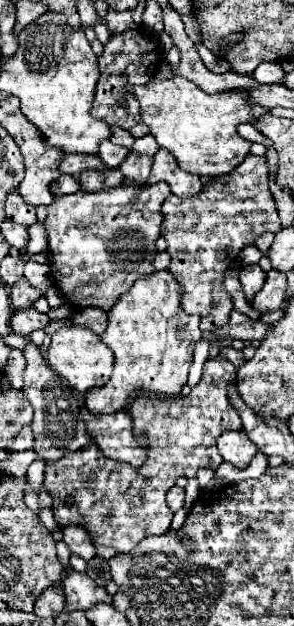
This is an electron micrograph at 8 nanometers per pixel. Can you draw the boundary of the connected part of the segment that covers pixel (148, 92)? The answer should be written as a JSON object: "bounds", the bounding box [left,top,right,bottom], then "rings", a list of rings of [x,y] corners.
{"bounds":[131,78,269,176],"rings":[[[153,78],[149,84],[133,86],[131,90],[141,104],[141,120],[151,128],[157,144],[177,156],[183,170],[199,176],[231,174],[231,170],[235,170],[235,166],[250,153],[250,142],[237,134],[237,126],[255,124],[269,114],[269,108],[253,104],[245,90],[205,94],[185,78]]]}

